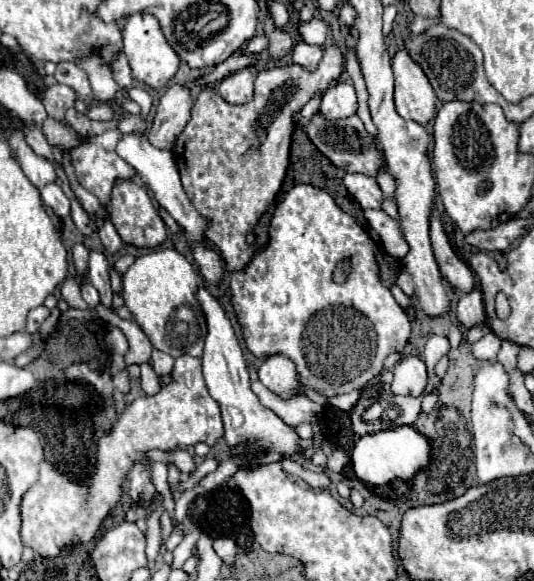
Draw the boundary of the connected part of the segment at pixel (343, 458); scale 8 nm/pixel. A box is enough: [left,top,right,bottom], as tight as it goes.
[325,449,349,473]

